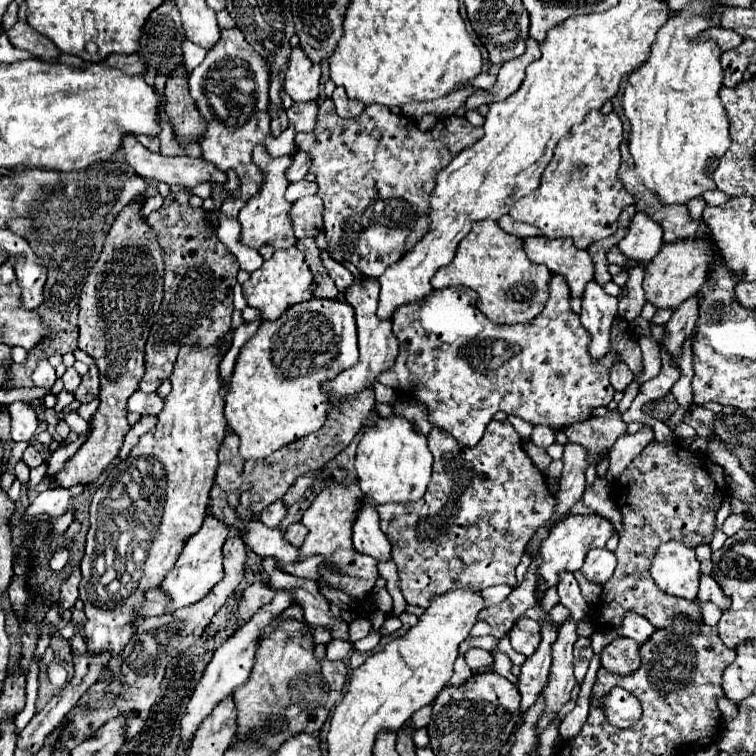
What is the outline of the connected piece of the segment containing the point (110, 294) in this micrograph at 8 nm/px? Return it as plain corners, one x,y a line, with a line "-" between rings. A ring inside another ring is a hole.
144,194
136,196
130,206
114,218
102,254
80,292
78,348
90,354
100,370
100,406
92,416
90,438
64,462
64,468
50,478
50,486
72,488
76,484
94,484
116,458
130,430
126,402
138,390
144,376
144,344
150,334
152,318
164,300
164,250
140,212
144,200

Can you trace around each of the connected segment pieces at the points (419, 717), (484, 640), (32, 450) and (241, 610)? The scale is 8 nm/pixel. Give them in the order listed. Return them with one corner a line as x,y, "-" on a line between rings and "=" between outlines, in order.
431,705
426,706
426,708
422,708
422,710
418,710
418,712
414,712
414,714
412,714
412,718
410,718
412,728
422,728
422,726
426,726
426,724
430,722
430,716
432,716
=
482,636
482,638
466,638
466,642
462,642
460,646
460,656
464,656
470,648
486,648
486,650
496,650
498,640
492,636
=
30,444
30,446
26,448
26,452
24,452
22,460
24,460
30,468
36,468
36,466
40,466
40,464
44,462
44,456
40,454
40,450
38,450
34,444
=
254,582
252,586
248,586
248,590
244,590
244,598
236,610
238,622
242,624
246,618
250,618
250,614
254,614
254,610
264,606
266,602
270,602
272,596
274,596
274,590
268,584

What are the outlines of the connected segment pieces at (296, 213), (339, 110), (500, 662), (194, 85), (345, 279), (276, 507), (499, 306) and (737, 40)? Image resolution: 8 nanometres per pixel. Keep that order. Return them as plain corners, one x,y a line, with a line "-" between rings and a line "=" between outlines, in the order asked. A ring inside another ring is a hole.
304,196
292,206
292,224
296,240
314,238
324,230
322,226
322,200
318,196
=
336,88
336,90
334,90
332,102
334,102
336,114
342,116
342,118
356,118
356,116
366,108
366,104
358,102
358,100
350,100
350,98
346,96
346,90
342,90
342,88
=
492,651
491,653
494,656
493,671
505,677
516,686
518,684
518,677
514,676
510,670
512,662
509,657
499,651
=
222,28
220,40
206,52
202,64
194,68
190,74
190,96
198,102
198,110
208,122
208,130
202,136
202,152
204,160
210,160
220,170
236,170
242,186
238,192
226,192
224,186
214,186
212,200
216,206
222,204
222,198
236,196
242,200
252,198
262,184
262,172
256,164
252,164
254,144
264,144
272,156
286,156
296,152
294,136
298,132
310,132
314,128
314,114
318,112
316,102
294,104
288,110
290,126
278,138
270,134
270,118
268,118
268,88
270,74
266,74
266,64
254,54
254,48
242,38
238,28
=
322,252
322,260
324,260
324,264
326,264
326,268
328,268
328,274
330,274
330,278
336,282
336,286
338,286
338,290
342,290
342,292
346,292
346,288
354,282
354,276
340,264
340,262
336,262
336,260
332,260
330,256
328,256
328,252
=
278,500
278,502
270,504
268,508
264,508
264,510
260,512
258,520
260,520
262,524
266,524
266,526
280,526
284,514
286,514
286,508
284,508
282,500
=
480,220
474,222
472,230
460,242
454,260
434,274
432,286
468,286
478,294
476,306
480,312
486,314
486,318
496,324
516,324
528,322
540,314
550,294
550,278
552,274
546,266
530,262
524,252
522,238
506,234
494,220
=
710,28
700,36
700,40
704,40
704,38
712,38
714,42
718,42
718,46
722,50
732,50
744,42
744,38
740,34
736,34
734,30
728,30
728,28

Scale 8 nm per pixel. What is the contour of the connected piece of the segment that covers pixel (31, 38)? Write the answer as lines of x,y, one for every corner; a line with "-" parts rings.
18,20
12,28
4,28
4,34
12,42
12,46
16,46
20,50
28,50
46,62
56,62
56,56
60,56
58,48
48,38
42,38
42,34
32,30
22,20

